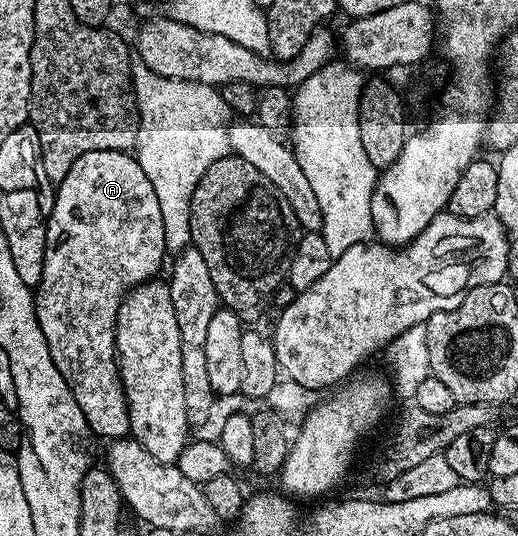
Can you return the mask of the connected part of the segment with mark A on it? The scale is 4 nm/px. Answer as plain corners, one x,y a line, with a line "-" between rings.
107,149
106,151
86,151
66,171
66,179
58,182
58,188
51,202
50,212
46,217
46,255
42,267
42,279
35,286
34,296
36,298
36,314
38,323
42,327
42,335
46,335
46,347
50,347
50,356
54,358
54,367
62,371
62,379
74,391
74,399
78,399
78,407
82,407
82,415
86,415
86,423
97,438
119,439
129,436
132,424
128,418
128,401
124,398
124,384
120,378
120,367
116,355
116,316
120,310
120,304
125,297
144,282
153,280
164,261
166,250
164,247
164,228
162,227
162,207
158,207
158,195
154,195
154,183
146,179
146,171
136,162
131,152
123,149

